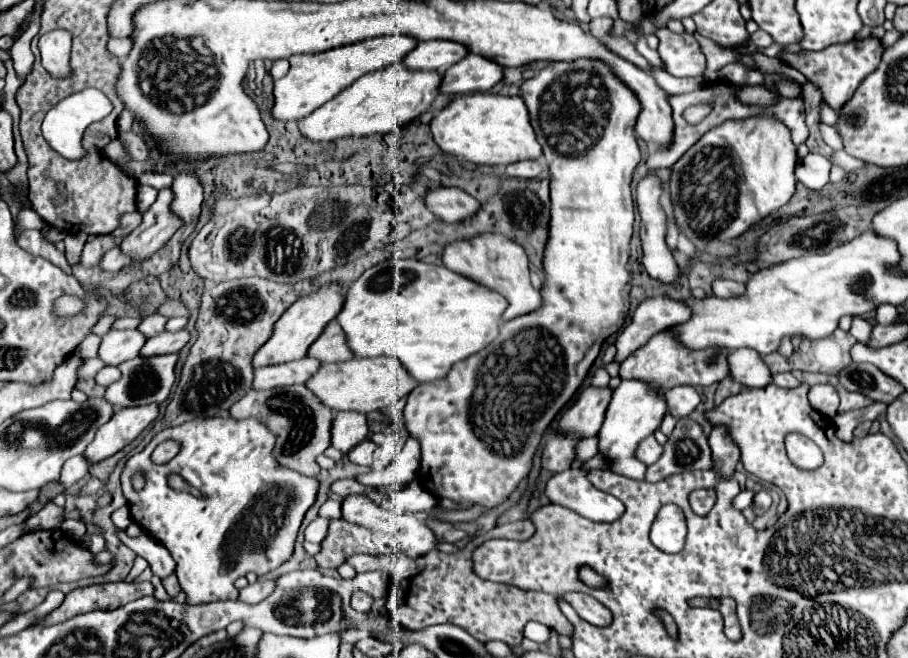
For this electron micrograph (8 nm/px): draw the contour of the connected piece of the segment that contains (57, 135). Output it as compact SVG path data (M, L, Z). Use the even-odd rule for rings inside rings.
M93 88L81 90L77 94L67 96L65 100L61 100L53 110L46 114L41 126L43 137L61 156L79 158L79 156L83 156L83 144L81 144L83 132L93 122L103 120L109 112L111 112L111 102L99 90L93 90Z

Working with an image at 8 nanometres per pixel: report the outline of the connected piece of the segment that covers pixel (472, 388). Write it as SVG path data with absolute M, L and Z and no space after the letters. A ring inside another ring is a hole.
M575 60L575 62L555 62L545 66L535 78L529 78L521 84L521 98L529 110L531 126L537 134L539 144L543 146L543 156L549 164L549 174L551 174L551 226L549 226L549 238L547 238L547 248L543 250L543 272L545 272L545 284L541 288L541 298L543 304L515 320L507 320L501 324L501 334L487 346L483 352L477 352L475 356L469 356L467 360L461 360L451 368L451 372L443 380L433 380L429 384L419 384L407 398L405 406L405 424L407 432L411 438L415 438L421 446L421 466L417 472L417 482L435 498L449 498L457 504L477 504L487 510L499 506L505 502L511 492L517 488L521 480L527 478L533 466L533 456L539 448L543 432L549 428L549 424L555 420L559 410L573 398L573 394L579 390L583 380L587 378L593 362L597 360L603 342L615 334L623 324L629 314L629 292L625 286L629 284L631 276L627 270L627 260L629 260L629 240L633 234L633 198L631 198L631 176L635 166L641 160L637 138L633 132L635 126L635 116L639 116L639 102L635 100L635 94L623 82L615 80L611 76L611 70L605 64L599 64L595 60Z

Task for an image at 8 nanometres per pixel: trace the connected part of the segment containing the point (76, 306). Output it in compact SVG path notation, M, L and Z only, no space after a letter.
M63 296L57 300L55 314L57 316L75 316L75 312L83 310L83 300L75 300L75 296Z

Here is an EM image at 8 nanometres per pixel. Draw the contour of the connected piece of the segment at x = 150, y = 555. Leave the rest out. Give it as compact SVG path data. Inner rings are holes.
M121 530L121 532L119 532L119 538L121 538L123 544L129 546L137 556L141 556L141 558L145 558L145 560L149 562L149 566L151 566L151 570L153 570L155 576L167 578L167 576L175 570L175 562L173 562L173 558L171 558L169 550L167 550L161 542L157 542L155 538L151 538L149 534L143 534L143 536L139 536L139 538L131 538L131 536L127 536L127 534Z

